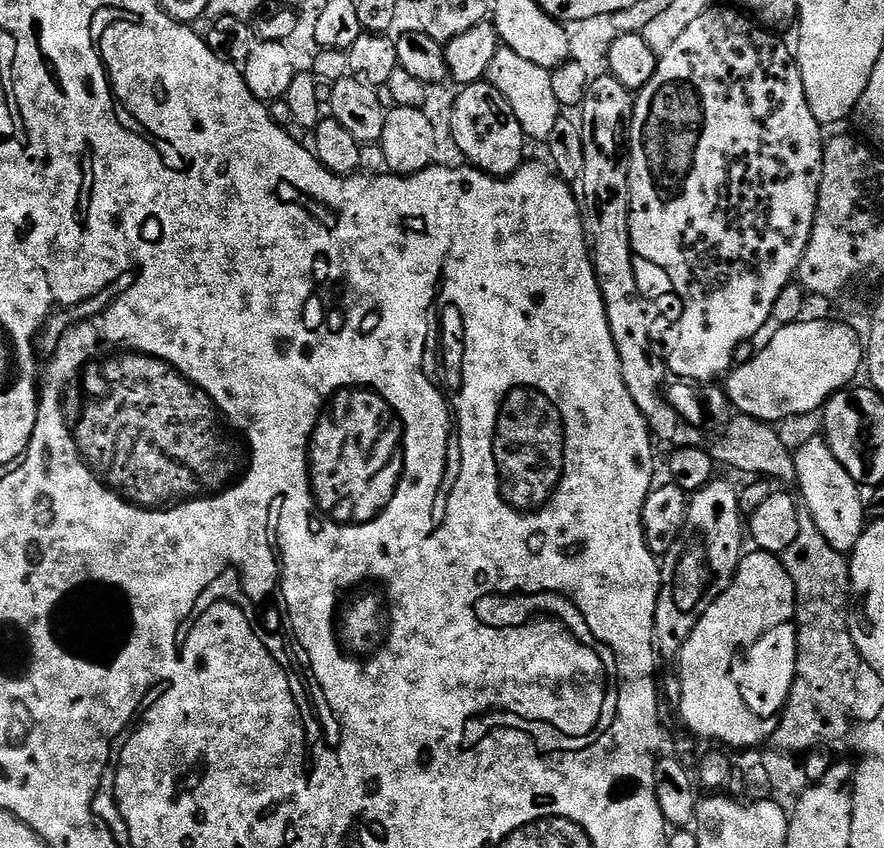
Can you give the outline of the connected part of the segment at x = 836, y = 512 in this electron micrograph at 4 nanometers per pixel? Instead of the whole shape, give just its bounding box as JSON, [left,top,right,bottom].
[792,435,867,554]

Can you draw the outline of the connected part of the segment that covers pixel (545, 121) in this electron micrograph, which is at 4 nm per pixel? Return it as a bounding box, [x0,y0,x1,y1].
[487,46,562,141]

